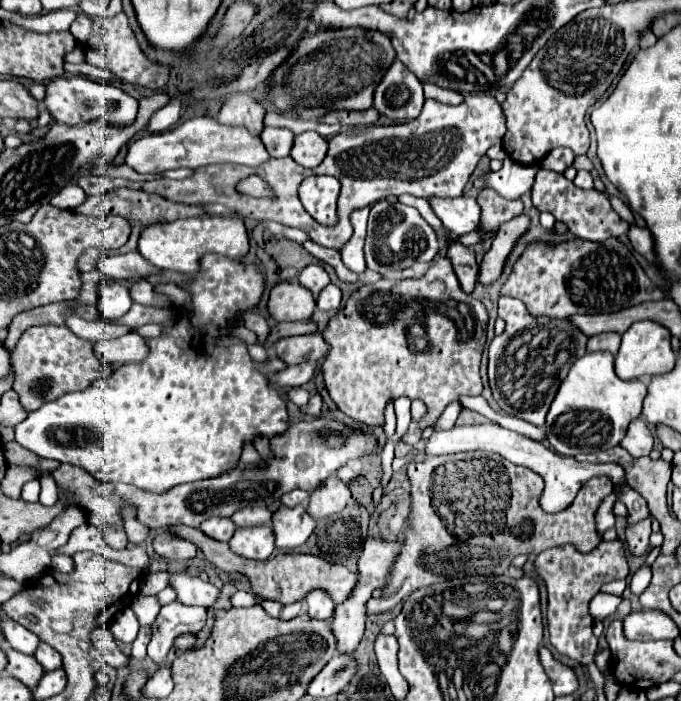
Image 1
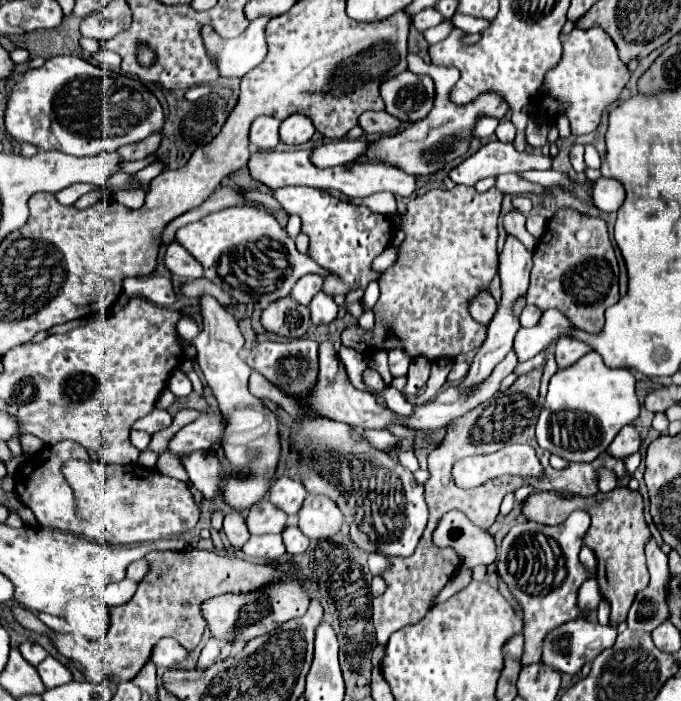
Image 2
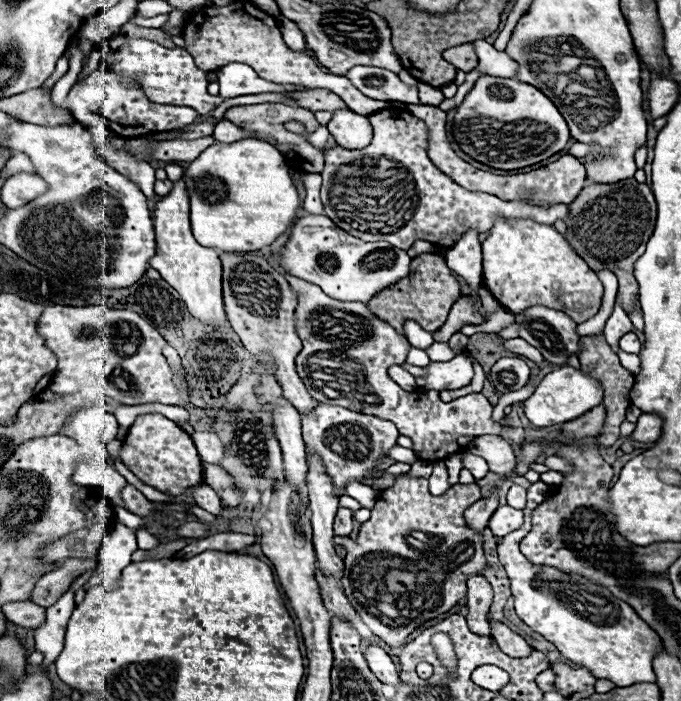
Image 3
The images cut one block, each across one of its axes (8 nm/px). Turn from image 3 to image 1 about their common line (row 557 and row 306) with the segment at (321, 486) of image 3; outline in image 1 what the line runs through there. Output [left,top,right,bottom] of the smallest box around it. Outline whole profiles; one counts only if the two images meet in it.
[316,284,342,310]

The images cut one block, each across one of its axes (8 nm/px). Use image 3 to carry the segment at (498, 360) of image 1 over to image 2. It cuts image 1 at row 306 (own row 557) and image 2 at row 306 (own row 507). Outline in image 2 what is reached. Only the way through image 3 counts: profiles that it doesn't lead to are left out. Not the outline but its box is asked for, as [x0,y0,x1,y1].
[520,304,542,326]

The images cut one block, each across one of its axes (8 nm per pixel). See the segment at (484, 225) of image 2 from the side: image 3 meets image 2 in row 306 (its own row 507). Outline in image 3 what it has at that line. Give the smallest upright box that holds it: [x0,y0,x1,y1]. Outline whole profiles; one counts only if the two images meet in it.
[334,478,488,616]

